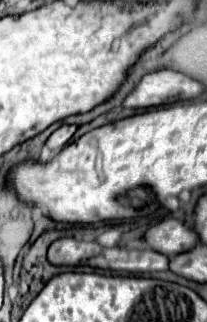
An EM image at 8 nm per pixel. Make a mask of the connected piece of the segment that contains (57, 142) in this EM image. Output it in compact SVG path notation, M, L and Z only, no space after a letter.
M62 124L58 130L54 130L54 132L48 136L46 146L48 146L50 150L62 150L62 148L70 142L70 138L74 136L74 132L76 132L76 126Z

